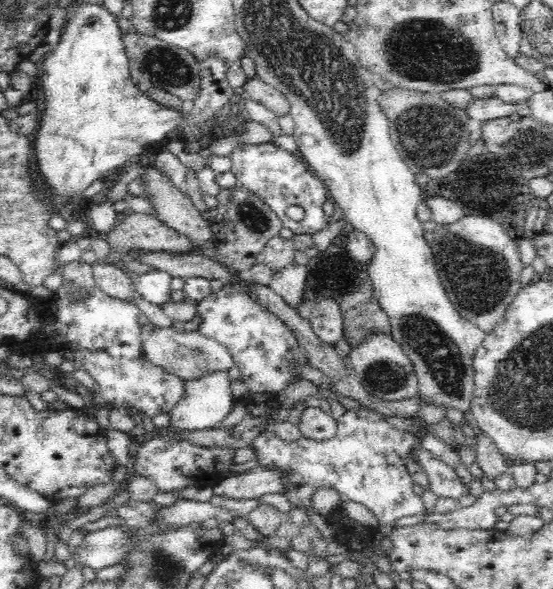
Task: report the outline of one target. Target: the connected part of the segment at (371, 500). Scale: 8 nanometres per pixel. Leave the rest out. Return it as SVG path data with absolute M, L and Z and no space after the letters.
M363 405L361 409L346 409L337 420L337 431L329 439L315 440L303 435L294 440L284 440L277 437L271 430L266 429L257 439L252 441L255 446L255 459L259 464L271 464L287 470L292 474L288 482L288 491L283 494L299 509L304 510L305 505L315 512L311 504L311 493L317 487L335 487L341 493L342 503L354 502L373 509L379 519L387 519L381 523L395 522L395 519L421 515L425 512L420 492L411 478L410 468L406 466L406 455L410 453L415 443L415 434L403 429L393 427L385 414L377 412L369 406Z

